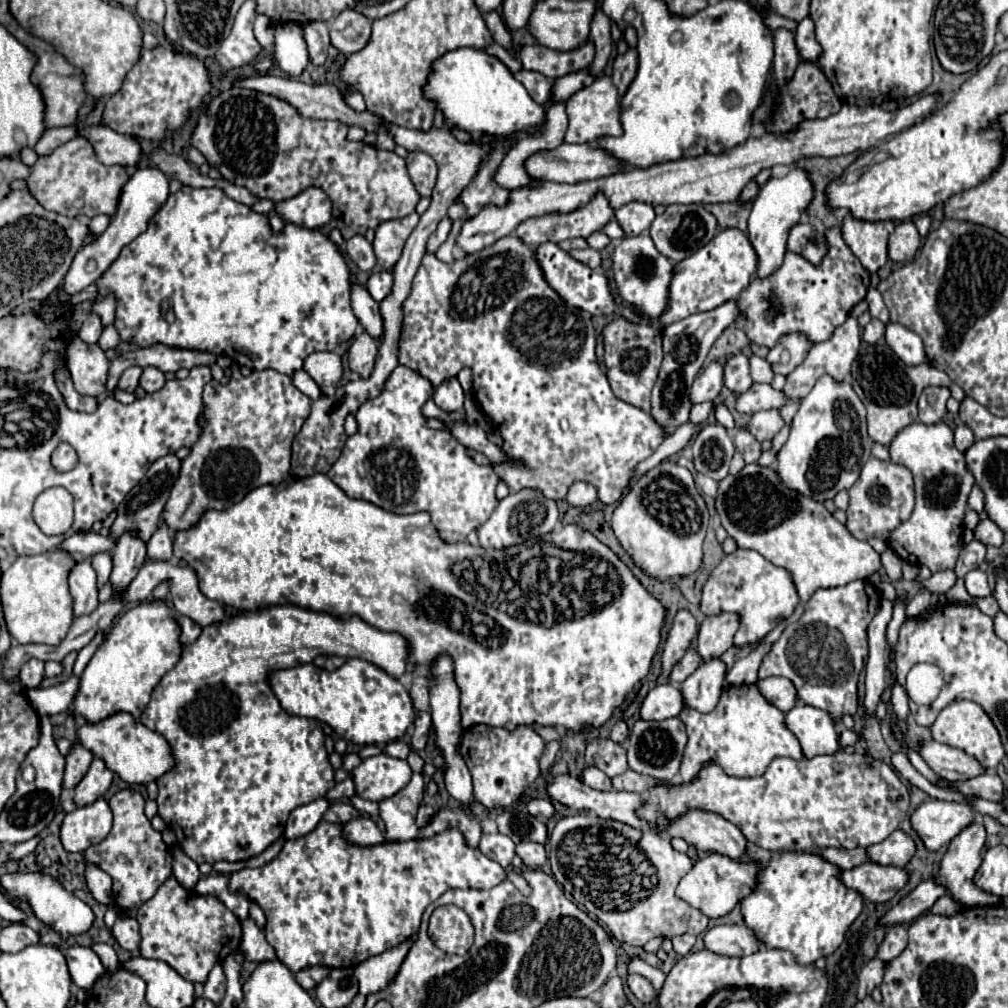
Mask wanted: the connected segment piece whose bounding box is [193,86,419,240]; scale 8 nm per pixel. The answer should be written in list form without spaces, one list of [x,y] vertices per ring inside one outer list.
[[[235,86],[213,98],[193,132],[193,146],[207,158],[209,166],[221,172],[225,180],[245,186],[257,198],[281,202],[301,194],[309,186],[325,190],[333,202],[333,218],[329,226],[337,228],[345,240],[355,234],[365,234],[369,228],[375,230],[383,222],[409,216],[419,202],[419,194],[405,168],[405,160],[395,152],[381,150],[365,142],[351,142],[347,140],[347,126],[343,126],[343,122],[303,118],[281,98],[271,98],[271,94],[259,94],[257,90]]]

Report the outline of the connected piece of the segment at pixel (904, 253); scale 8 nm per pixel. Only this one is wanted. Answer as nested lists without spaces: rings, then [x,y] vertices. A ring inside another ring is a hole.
[[[911,220],[899,222],[889,236],[889,258],[893,262],[911,262],[921,246],[921,236]]]

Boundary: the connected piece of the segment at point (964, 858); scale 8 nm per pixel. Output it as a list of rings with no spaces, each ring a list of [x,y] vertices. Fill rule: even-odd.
[[[973,822],[971,826],[967,826],[963,832],[959,832],[951,840],[951,844],[949,844],[949,848],[947,848],[947,852],[945,852],[943,860],[941,860],[939,872],[935,876],[935,882],[943,882],[943,886],[947,886],[949,896],[957,904],[961,904],[961,906],[997,906],[1001,902],[999,896],[987,894],[987,892],[979,890],[975,886],[975,880],[973,880],[975,874],[977,874],[977,870],[979,870],[979,866],[981,866],[981,860],[983,860],[981,858],[983,844],[985,844],[985,828],[983,828],[983,824]]]

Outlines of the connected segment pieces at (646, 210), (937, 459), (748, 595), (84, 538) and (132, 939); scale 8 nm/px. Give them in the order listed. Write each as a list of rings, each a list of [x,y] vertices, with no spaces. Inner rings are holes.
[[[627,202],[627,206],[621,206],[617,210],[615,218],[619,220],[627,236],[639,236],[649,230],[651,222],[655,220],[655,210],[645,202]]]
[[[915,422],[895,436],[895,440],[889,444],[889,452],[891,462],[909,468],[915,480],[913,514],[891,532],[887,540],[889,548],[905,562],[917,566],[925,564],[931,572],[953,570],[961,552],[963,518],[969,510],[969,492],[975,484],[963,454],[953,444],[953,430],[943,422],[931,426]]]
[[[735,550],[725,556],[721,564],[711,572],[707,584],[703,586],[701,612],[703,614],[723,614],[731,612],[739,616],[739,630],[735,632],[733,644],[737,648],[757,644],[765,634],[769,634],[779,622],[787,620],[795,606],[799,604],[799,594],[787,570],[771,564],[755,550]]]
[[[77,532],[73,536],[69,536],[59,548],[67,550],[69,554],[79,554],[79,556],[93,556],[97,552],[111,552],[115,546],[115,538],[111,536],[101,536],[101,534],[95,534],[95,532]]]
[[[117,918],[117,922],[113,924],[113,936],[123,950],[135,952],[139,948],[139,940],[141,940],[137,920],[135,918]]]

